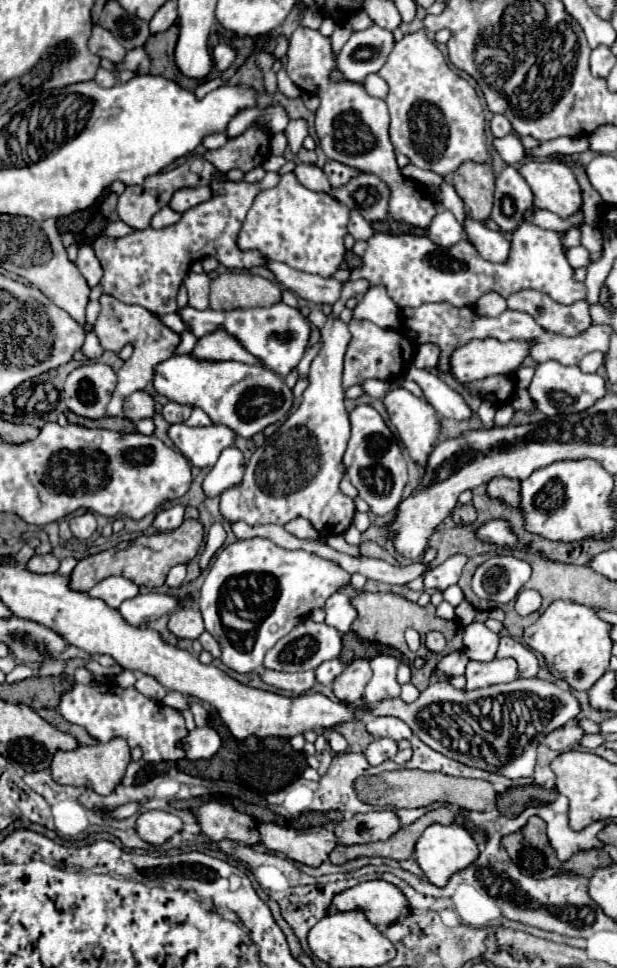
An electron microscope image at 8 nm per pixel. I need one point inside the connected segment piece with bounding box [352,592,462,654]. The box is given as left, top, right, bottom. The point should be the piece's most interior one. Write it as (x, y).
(382, 617)

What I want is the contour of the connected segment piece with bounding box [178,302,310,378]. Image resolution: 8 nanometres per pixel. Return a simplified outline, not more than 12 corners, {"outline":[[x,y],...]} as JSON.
{"outline":[[300,310],[178,312],[198,338],[222,328],[286,378],[310,338]]}

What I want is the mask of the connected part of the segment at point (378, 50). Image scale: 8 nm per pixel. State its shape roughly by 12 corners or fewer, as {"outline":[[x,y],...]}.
{"outline":[[390,30],[354,32],[338,56],[346,80],[378,72],[394,48]]}

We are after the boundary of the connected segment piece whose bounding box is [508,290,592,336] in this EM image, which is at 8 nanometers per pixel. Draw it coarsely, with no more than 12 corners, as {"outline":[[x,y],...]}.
{"outline":[[532,290],[508,308],[530,314],[544,330],[578,336],[592,324],[586,302],[564,306]]}

